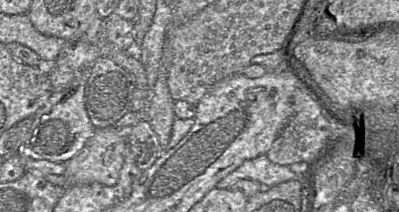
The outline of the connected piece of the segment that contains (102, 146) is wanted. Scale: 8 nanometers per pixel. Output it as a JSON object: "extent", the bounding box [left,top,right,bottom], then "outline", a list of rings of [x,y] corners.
{"extent":[65,126,127,187],"outline":[[[109,126],[95,129],[94,135],[87,141],[81,151],[65,162],[66,187],[100,183],[105,186],[115,186],[124,163],[124,151],[127,146],[127,132]]]}

